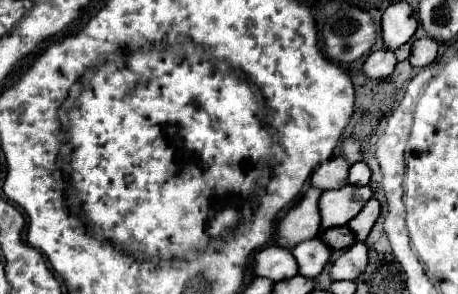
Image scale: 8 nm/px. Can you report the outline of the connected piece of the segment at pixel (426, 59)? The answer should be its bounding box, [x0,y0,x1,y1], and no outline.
[409,38,437,68]

